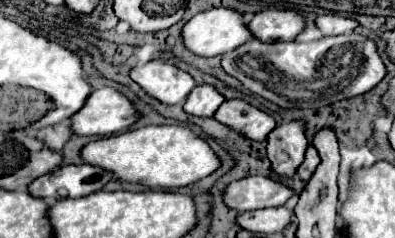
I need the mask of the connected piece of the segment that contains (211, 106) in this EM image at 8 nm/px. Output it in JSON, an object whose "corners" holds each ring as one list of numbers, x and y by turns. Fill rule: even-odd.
{"corners":[[197,85,183,103,183,111,195,117,213,117,219,105,223,103,223,97,215,91,213,85]]}

